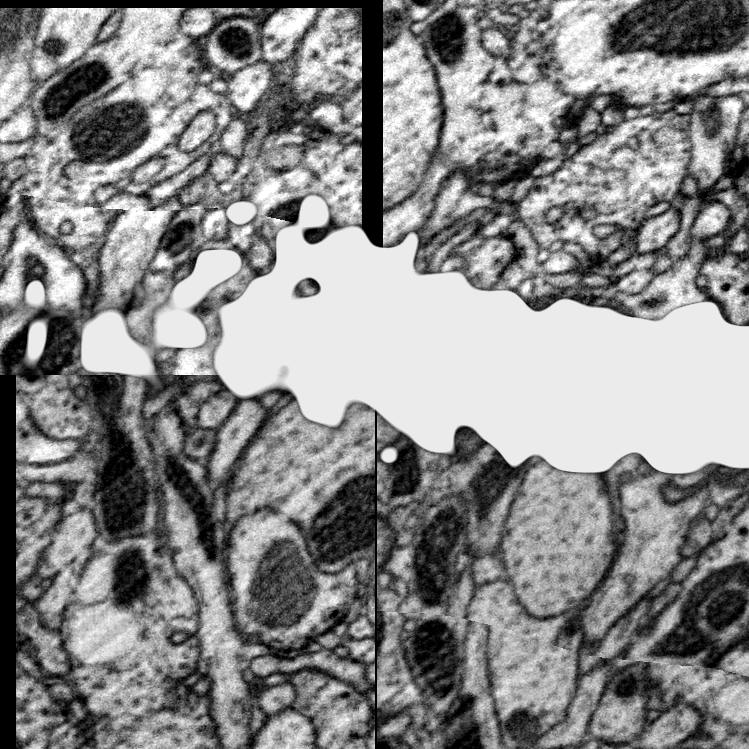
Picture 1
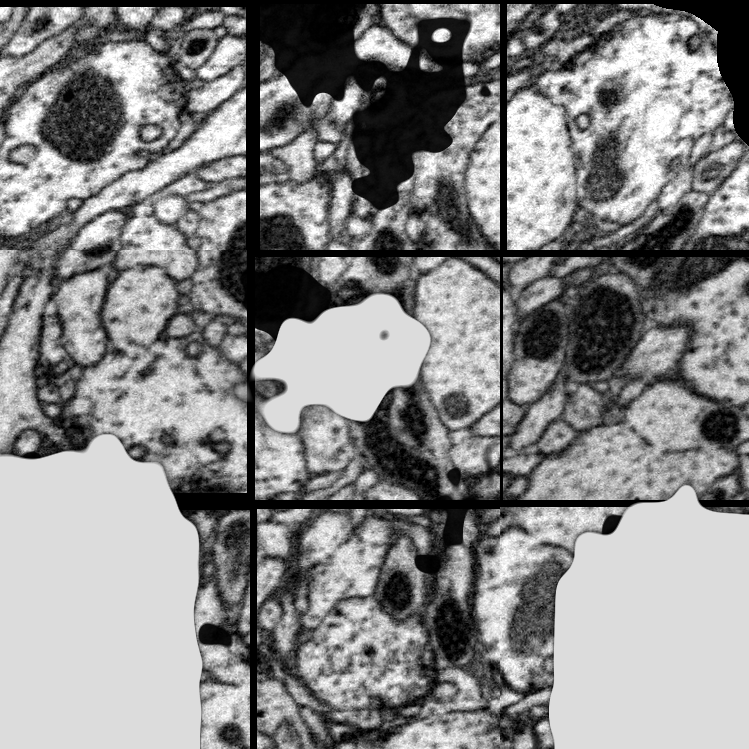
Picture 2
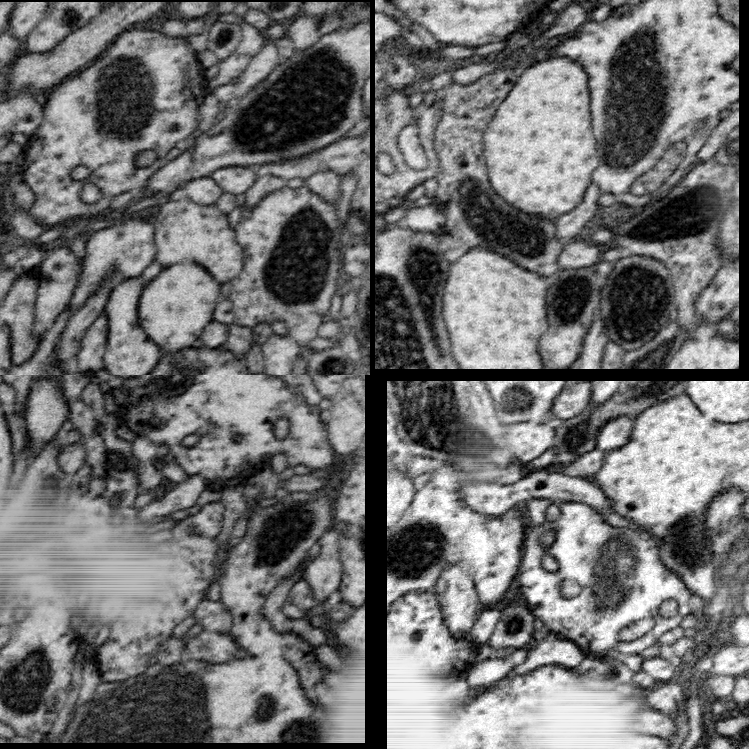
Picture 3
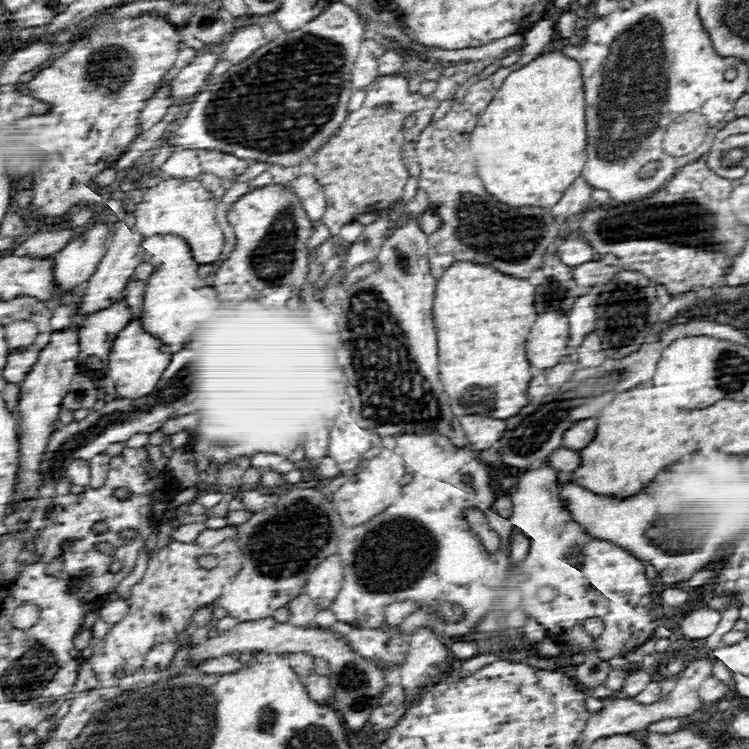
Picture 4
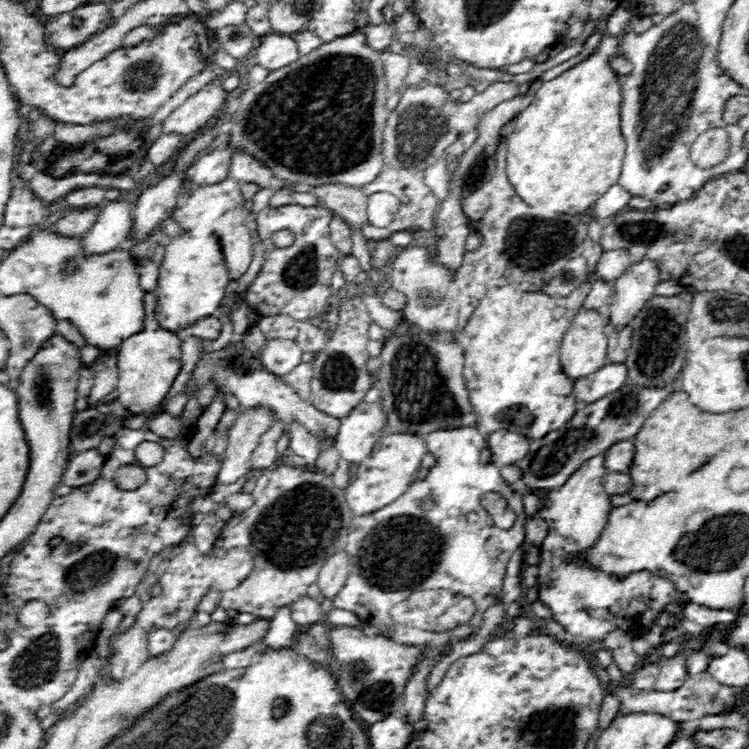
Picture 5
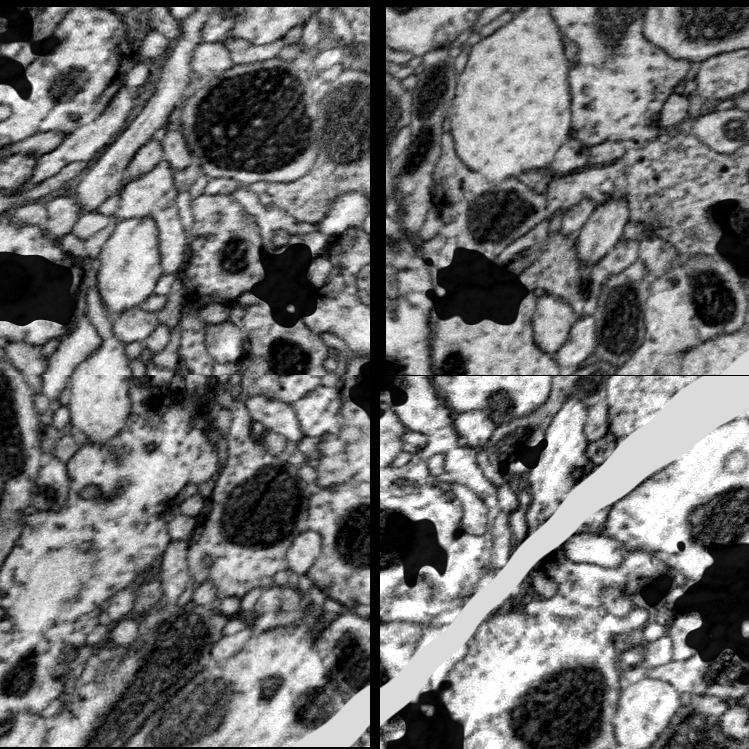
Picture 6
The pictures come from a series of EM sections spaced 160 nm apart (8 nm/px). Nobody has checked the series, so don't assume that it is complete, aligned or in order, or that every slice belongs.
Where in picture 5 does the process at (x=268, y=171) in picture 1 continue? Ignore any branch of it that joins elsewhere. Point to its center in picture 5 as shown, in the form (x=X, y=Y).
(x=295, y=281)

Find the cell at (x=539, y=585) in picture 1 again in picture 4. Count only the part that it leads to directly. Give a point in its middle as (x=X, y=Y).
(x=530, y=145)

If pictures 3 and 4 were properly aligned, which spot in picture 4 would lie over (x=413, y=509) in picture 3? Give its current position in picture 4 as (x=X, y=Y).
(x=392, y=515)

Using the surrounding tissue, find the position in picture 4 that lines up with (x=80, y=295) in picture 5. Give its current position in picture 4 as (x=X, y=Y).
(x=75, y=297)

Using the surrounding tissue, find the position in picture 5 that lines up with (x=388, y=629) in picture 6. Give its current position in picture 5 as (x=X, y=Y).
(x=403, y=645)

